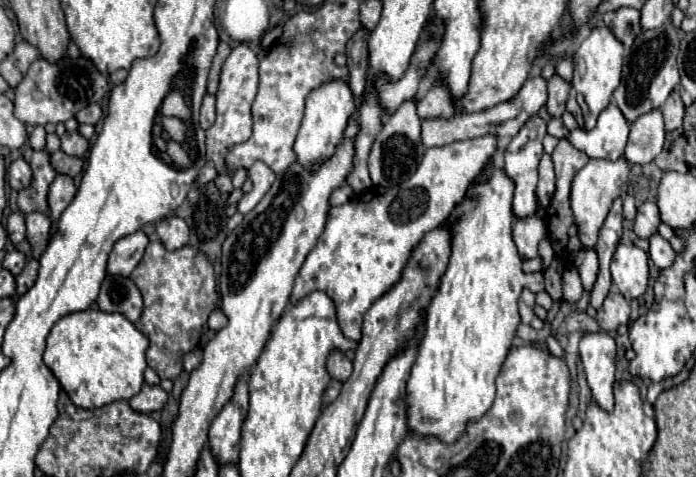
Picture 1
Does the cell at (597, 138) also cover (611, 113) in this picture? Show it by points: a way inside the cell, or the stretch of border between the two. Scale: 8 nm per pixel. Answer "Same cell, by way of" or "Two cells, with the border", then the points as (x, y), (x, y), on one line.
Same cell, by way of (603, 126)

